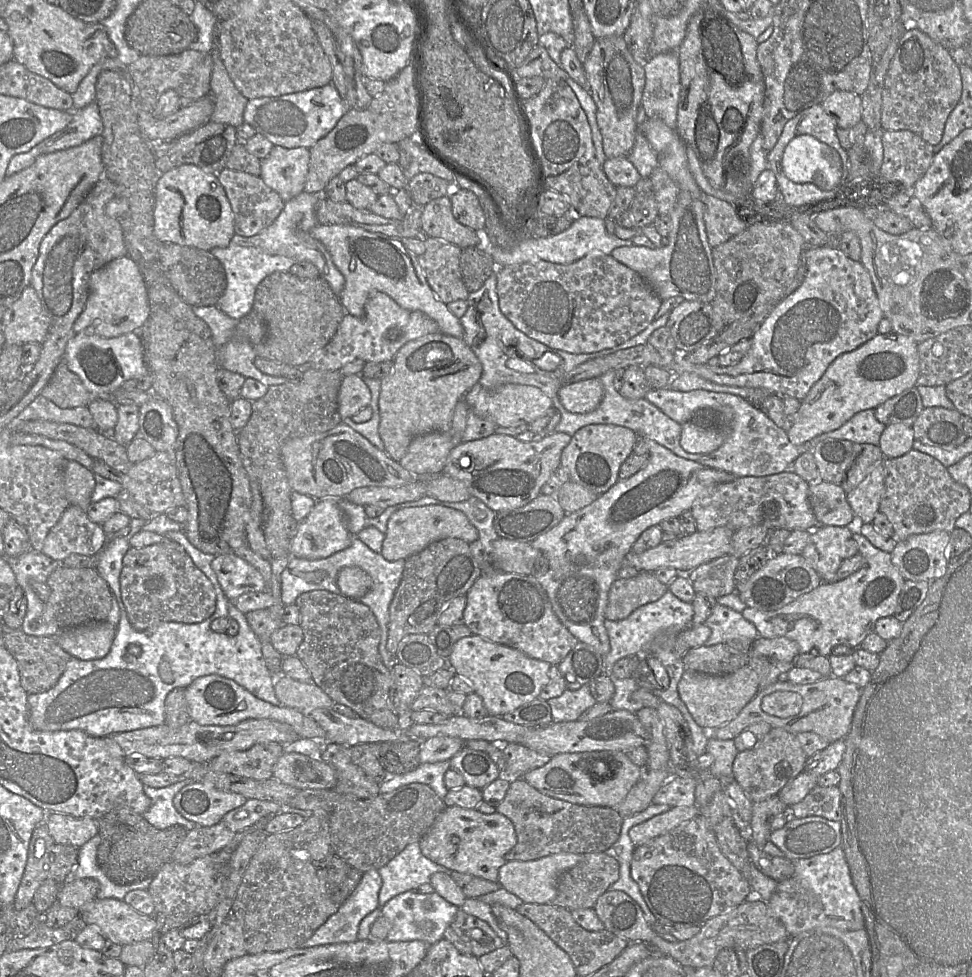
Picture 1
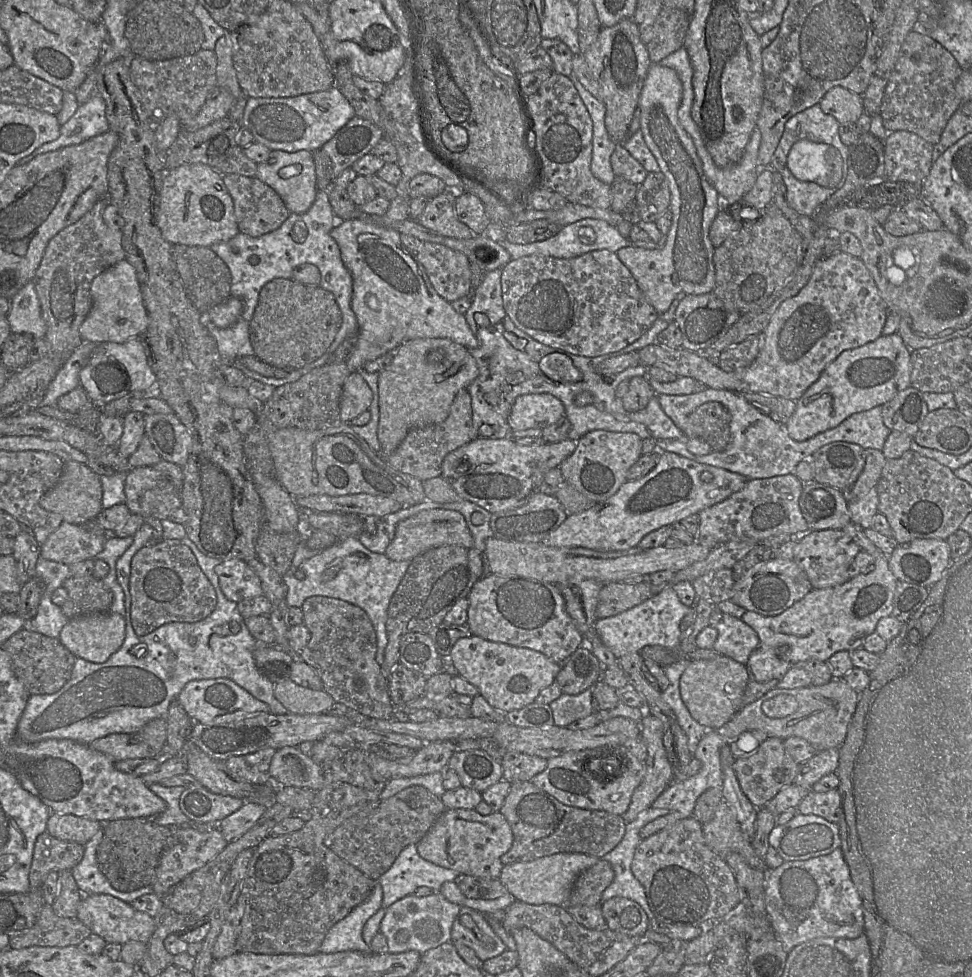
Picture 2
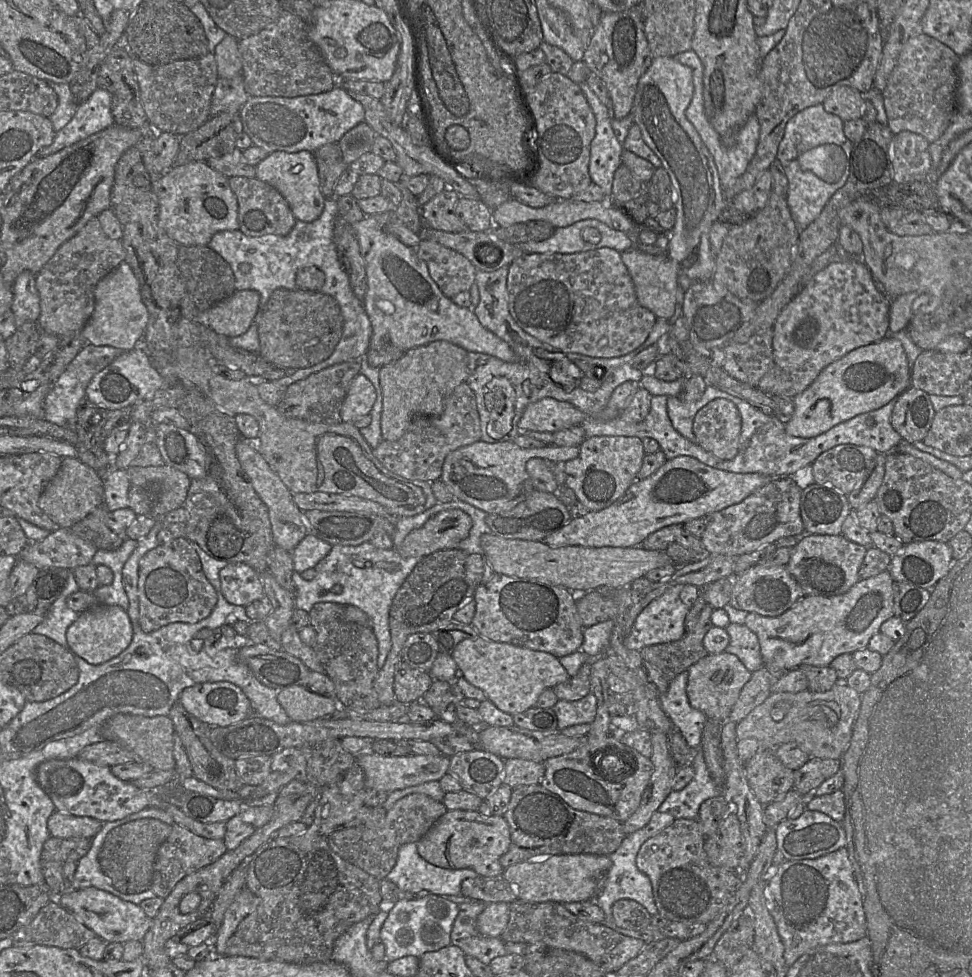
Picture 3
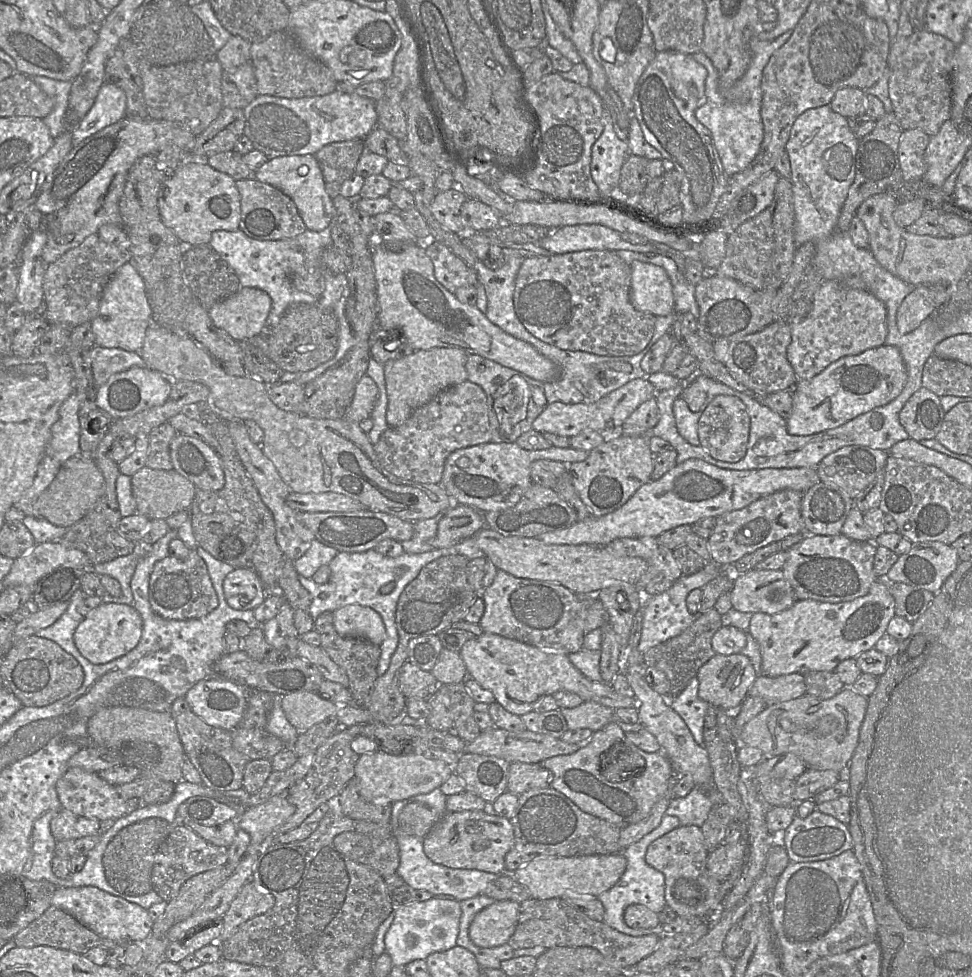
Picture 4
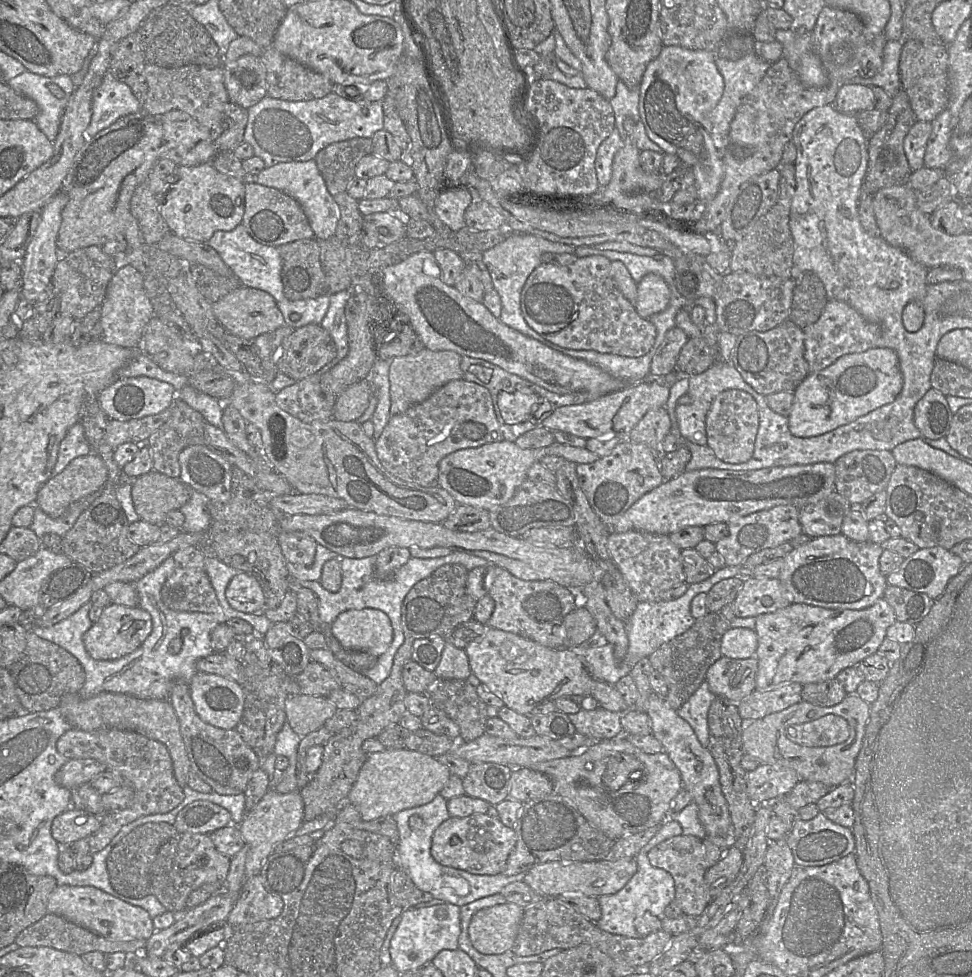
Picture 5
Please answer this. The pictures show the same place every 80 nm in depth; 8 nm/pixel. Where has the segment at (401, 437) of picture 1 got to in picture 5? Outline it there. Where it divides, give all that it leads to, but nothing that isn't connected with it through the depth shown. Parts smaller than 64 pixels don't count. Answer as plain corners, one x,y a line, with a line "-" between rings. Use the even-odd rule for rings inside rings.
427,348
406,356
390,360
390,416
404,413
411,406
426,400
436,389
449,381
463,378
460,367
462,356
454,351
429,350

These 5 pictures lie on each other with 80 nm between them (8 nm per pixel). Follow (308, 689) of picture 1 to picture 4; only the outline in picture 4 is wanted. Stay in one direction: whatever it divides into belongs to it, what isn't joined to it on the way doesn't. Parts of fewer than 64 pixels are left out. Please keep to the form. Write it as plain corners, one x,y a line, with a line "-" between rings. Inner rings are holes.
310,691
285,694
281,697
281,705
288,721
299,734
329,717
335,717
339,708
333,701

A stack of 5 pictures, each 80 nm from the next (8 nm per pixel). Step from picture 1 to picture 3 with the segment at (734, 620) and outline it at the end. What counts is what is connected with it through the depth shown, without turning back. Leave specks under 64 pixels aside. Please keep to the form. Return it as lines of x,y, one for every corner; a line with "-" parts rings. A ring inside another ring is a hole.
729,623
725,630
729,635
725,652
737,656
750,672
761,668
763,660
757,635
745,624

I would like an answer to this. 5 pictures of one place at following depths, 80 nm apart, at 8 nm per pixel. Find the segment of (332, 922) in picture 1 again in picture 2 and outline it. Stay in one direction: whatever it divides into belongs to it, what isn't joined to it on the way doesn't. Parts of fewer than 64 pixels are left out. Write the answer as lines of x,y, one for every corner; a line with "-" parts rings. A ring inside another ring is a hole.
375,882
368,898
330,928
320,946
319,952
371,952
370,945
366,944
362,938
362,929
367,920
381,907
382,895
380,883

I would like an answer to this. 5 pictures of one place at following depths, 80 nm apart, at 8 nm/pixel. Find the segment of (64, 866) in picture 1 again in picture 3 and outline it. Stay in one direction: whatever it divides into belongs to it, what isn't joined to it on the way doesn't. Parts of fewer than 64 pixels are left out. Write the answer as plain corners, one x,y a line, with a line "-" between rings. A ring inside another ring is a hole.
50,836
41,852
42,867
48,862
66,863
78,861
85,856
92,844
92,839
65,839

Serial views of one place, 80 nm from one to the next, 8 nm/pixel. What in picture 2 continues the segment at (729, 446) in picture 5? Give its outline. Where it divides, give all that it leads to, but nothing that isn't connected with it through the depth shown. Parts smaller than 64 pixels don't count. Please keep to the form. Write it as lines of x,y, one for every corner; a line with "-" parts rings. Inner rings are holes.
707,402
694,410
685,426
686,436
701,438
714,452
724,451
731,441
731,415
719,402

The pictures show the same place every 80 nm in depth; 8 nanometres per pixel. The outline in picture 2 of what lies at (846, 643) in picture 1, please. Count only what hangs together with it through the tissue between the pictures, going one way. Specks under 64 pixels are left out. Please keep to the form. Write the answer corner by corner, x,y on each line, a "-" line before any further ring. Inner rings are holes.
852,522
843,530
861,551
874,558
873,571
859,574
841,585
812,589
776,616
763,616
747,610
741,617
757,633
760,645
786,649
786,661
792,665
807,660
827,662
836,652
861,648
866,637
875,631
879,619
892,614
898,579
889,568
889,557

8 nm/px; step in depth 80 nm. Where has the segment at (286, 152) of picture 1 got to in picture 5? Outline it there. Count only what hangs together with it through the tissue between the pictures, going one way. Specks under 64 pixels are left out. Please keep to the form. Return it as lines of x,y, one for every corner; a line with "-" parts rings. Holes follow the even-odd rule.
314,159
307,161
280,162
270,167
265,167
254,176
254,182
278,189
294,198
302,207
317,240
334,236
339,209
334,197
327,190
325,181

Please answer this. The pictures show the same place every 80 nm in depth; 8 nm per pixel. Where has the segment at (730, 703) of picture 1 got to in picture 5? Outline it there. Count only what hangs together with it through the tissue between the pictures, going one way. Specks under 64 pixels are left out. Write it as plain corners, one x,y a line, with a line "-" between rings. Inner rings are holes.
722,656
707,670
705,681
710,690
733,703
740,703
756,689
756,657
732,659

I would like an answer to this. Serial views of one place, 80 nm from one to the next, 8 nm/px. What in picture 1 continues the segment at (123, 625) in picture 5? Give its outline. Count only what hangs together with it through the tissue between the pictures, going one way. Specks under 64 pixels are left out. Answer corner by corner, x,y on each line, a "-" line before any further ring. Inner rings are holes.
103,621
62,629
56,639
72,657
95,660
109,653
116,631
117,626

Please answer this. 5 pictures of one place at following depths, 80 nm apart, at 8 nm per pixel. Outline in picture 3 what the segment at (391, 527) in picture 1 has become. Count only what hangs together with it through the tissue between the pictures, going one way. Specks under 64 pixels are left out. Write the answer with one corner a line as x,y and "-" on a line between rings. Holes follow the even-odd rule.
448,509
430,517
425,524
412,530
399,547
394,547
403,558
423,558
433,552
457,548
458,544
466,539
472,527
471,517
460,509

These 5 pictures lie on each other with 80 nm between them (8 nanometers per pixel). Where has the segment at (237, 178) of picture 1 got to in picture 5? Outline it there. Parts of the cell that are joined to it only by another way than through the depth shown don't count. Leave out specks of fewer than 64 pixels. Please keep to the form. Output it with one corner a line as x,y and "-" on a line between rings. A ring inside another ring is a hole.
256,182
245,183
245,209
241,224
257,242
279,247
289,242
314,238
314,232
300,204
276,188

